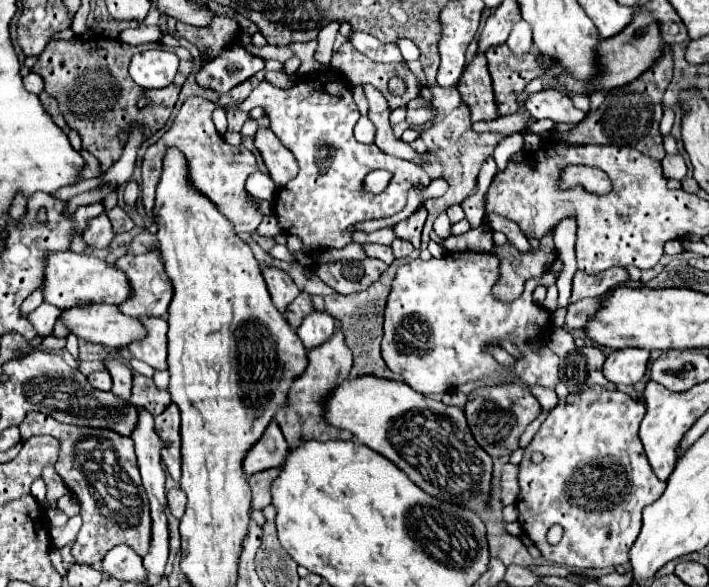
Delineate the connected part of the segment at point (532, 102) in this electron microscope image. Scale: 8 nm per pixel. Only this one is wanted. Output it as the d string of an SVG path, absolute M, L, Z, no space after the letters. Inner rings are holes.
M542 89L538 93L530 93L526 97L524 107L530 111L534 119L552 119L554 123L580 123L586 113L578 111L570 97L556 89Z

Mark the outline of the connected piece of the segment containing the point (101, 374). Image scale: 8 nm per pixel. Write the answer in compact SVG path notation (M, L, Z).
M96 371L96 373L92 373L92 375L88 377L88 383L90 383L92 387L100 389L100 391L110 391L112 379L110 379L110 373L108 373L108 371Z

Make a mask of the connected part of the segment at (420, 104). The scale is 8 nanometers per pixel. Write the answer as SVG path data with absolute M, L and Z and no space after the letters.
M416 97L408 103L406 107L406 121L412 125L412 127L420 127L420 125L426 125L432 121L434 117L434 109L432 105L428 105L422 97Z

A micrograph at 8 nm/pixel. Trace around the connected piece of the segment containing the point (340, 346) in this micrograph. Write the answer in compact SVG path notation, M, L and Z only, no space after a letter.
M336 319L334 325L336 327L334 327L332 337L328 341L324 341L322 345L308 351L308 367L306 367L304 375L294 381L294 385L288 393L288 403L274 415L274 419L280 425L290 447L296 447L308 439L328 441L328 439L352 439L354 437L352 433L340 431L322 419L322 401L324 401L326 393L330 393L332 387L336 387L340 381L344 381L352 369L352 351L346 345L346 339L342 333L342 323Z

